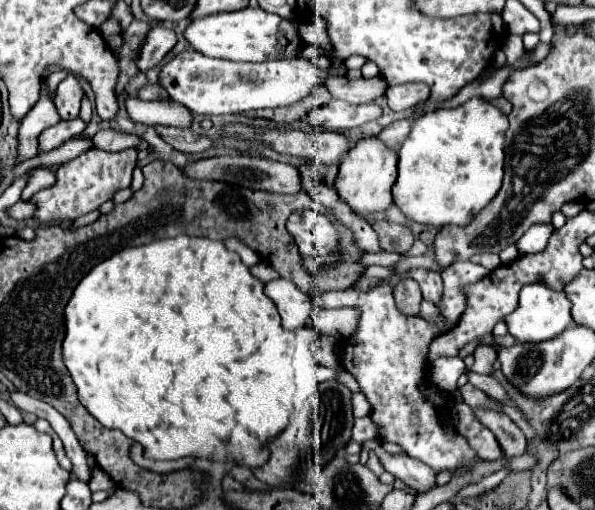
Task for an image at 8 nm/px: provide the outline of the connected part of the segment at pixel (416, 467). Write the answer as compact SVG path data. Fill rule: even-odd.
M367 441L367 443L363 443L363 447L369 451L375 451L381 457L385 471L399 477L413 491L427 493L437 487L437 481L435 481L437 473L429 465L421 463L419 459L409 457L409 455L389 455L383 451L379 441Z

